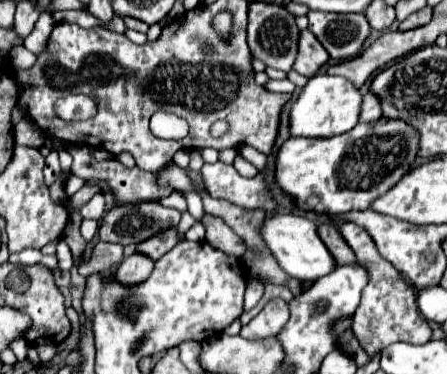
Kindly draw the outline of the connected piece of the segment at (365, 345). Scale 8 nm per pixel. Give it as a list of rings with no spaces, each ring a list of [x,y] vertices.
[[[341,223],[339,233],[347,241],[347,245],[353,249],[357,261],[363,263],[363,267],[367,267],[367,275],[369,275],[369,283],[367,283],[367,287],[363,287],[361,303],[359,303],[359,307],[353,315],[353,323],[351,323],[353,335],[359,341],[361,349],[367,355],[373,355],[397,341],[415,343],[415,345],[427,343],[431,339],[431,327],[417,311],[413,287],[405,281],[403,275],[399,275],[395,271],[395,267],[391,267],[391,263],[387,263],[377,253],[375,243],[371,241],[371,237],[365,229],[361,229],[355,223]]]

